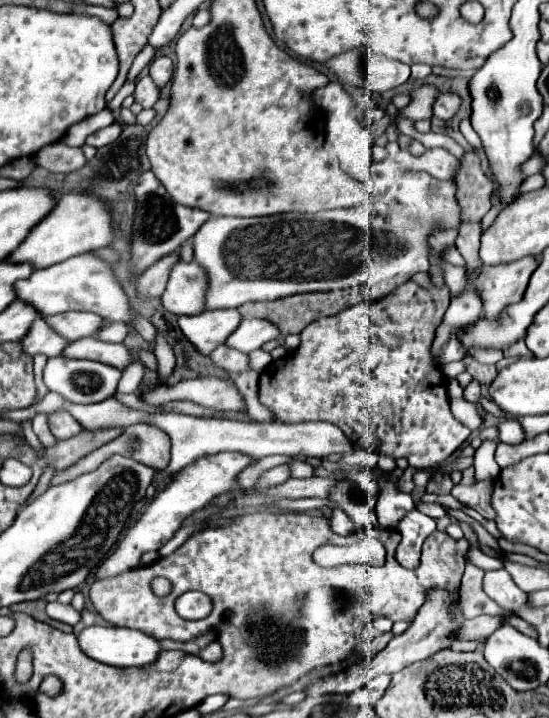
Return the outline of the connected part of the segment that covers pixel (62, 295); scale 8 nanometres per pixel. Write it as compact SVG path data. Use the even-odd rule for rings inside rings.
M92 254L72 256L60 264L50 266L50 268L34 270L30 278L14 284L14 292L16 292L18 300L28 302L44 318L48 318L52 314L62 314L68 310L88 310L88 312L100 314L106 320L132 322L146 342L156 344L156 332L158 330L150 322L146 322L144 318L132 316L128 298L126 298L122 286L118 284L118 280L114 278L110 266Z

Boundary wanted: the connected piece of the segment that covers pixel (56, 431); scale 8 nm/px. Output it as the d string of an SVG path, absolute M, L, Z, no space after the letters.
M58 410L58 412L50 412L48 414L48 426L50 432L58 438L58 440L68 440L76 434L82 432L80 422L66 410Z

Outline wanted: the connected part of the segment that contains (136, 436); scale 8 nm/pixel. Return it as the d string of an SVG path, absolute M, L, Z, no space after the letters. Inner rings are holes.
M134 424L134 426L128 426L118 438L114 438L112 442L108 442L106 446L90 452L88 456L80 458L76 464L72 464L72 466L68 466L68 468L64 468L64 470L56 470L54 476L52 476L52 480L50 480L50 486L62 484L62 482L68 482L68 480L74 480L74 478L78 478L80 474L86 474L86 472L96 470L96 466L100 466L100 464L102 464L106 458L110 458L112 454L122 454L122 456L134 458L136 462L142 462L142 464L154 468L156 472L164 472L166 466L168 466L168 462L170 462L170 438L168 438L166 432L162 432L162 430L158 430L158 428L150 426L150 424Z

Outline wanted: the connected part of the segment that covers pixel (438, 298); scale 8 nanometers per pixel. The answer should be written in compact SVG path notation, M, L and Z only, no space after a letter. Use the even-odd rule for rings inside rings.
M406 282L402 286L398 286L394 292L390 292L388 296L380 298L380 300L372 300L372 302L360 302L356 306L350 306L346 310L342 310L340 314L336 316L328 316L328 318L320 318L312 324L308 324L302 332L300 332L300 348L296 348L292 352L292 356L286 356L286 358L280 358L280 360L274 360L259 378L259 400L260 404L264 404L269 408L276 422L283 422L287 424L295 424L302 422L312 422L312 420L322 420L322 422L330 422L330 424L336 424L356 446L362 446L366 448L368 452L376 452L376 454L390 454L392 458L408 458L410 466L416 468L416 470L430 470L430 468L436 468L440 466L444 460L448 460L470 436L470 430L458 422L454 416L452 416L452 410L450 410L450 402L448 402L448 394L446 394L446 388L448 388L448 382L442 374L442 370L436 366L436 362L430 358L430 342L434 338L434 332L438 328L438 324L442 322L442 316L446 312L450 304L450 290L448 286L430 286L430 288L422 288L414 282Z

